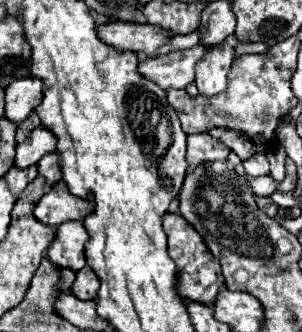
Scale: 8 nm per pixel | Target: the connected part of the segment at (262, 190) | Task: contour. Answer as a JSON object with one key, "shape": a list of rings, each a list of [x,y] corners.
{"shape":[[[250,176],[250,186],[256,196],[270,196],[278,185],[279,182],[272,180],[272,176],[260,176],[260,178]]]}

